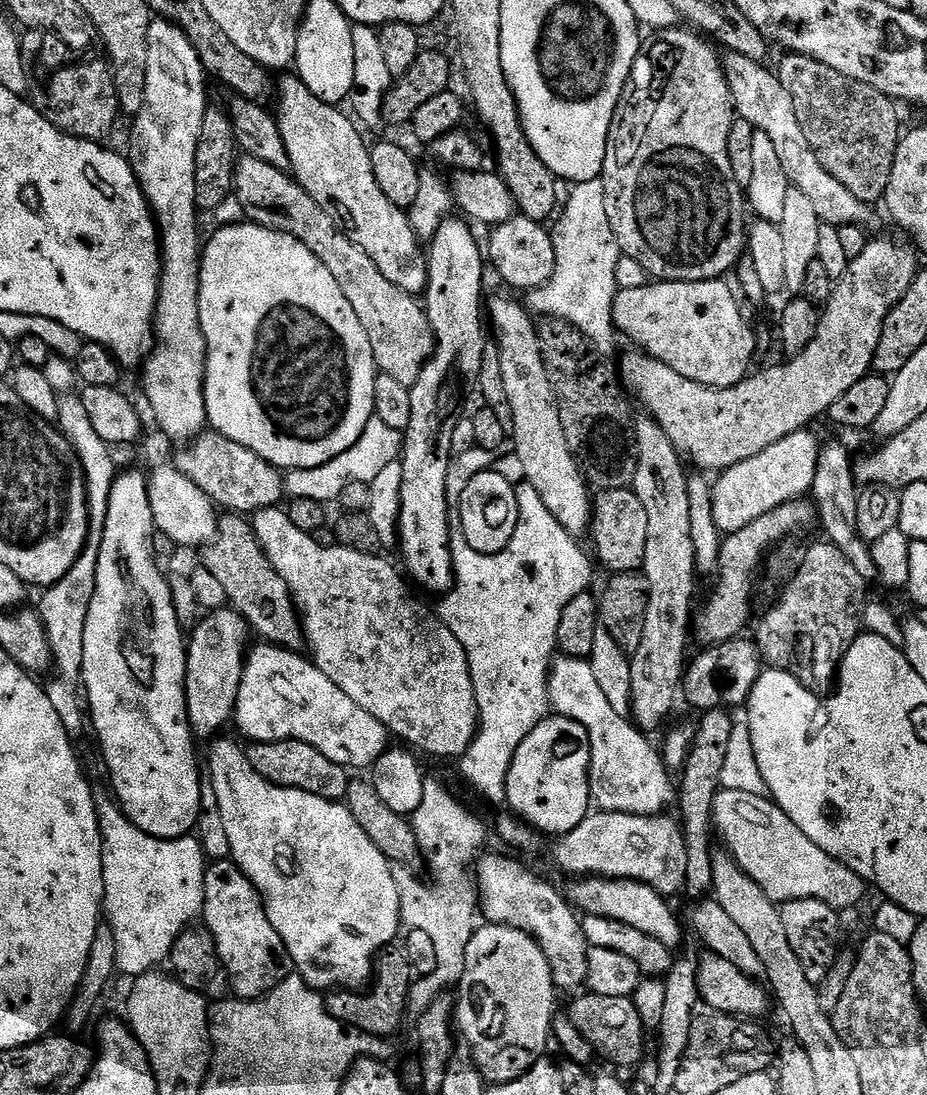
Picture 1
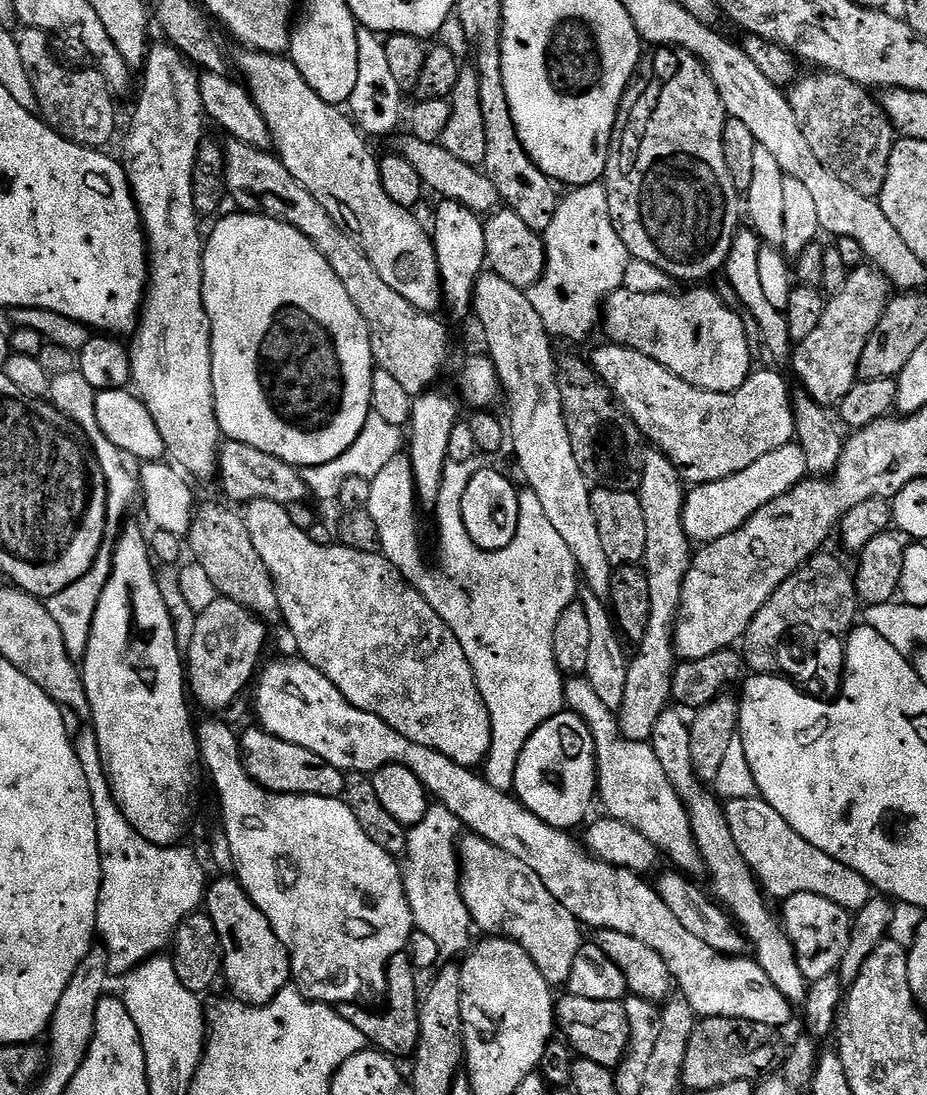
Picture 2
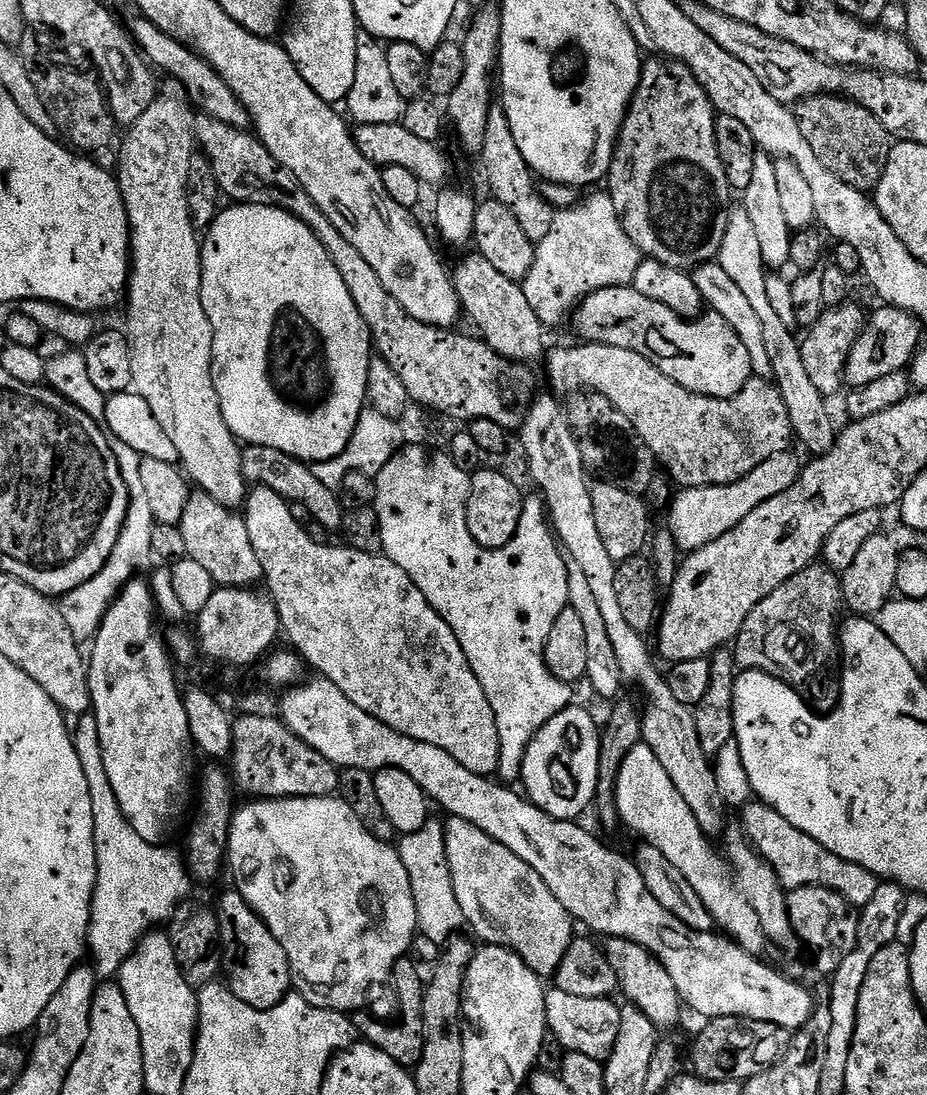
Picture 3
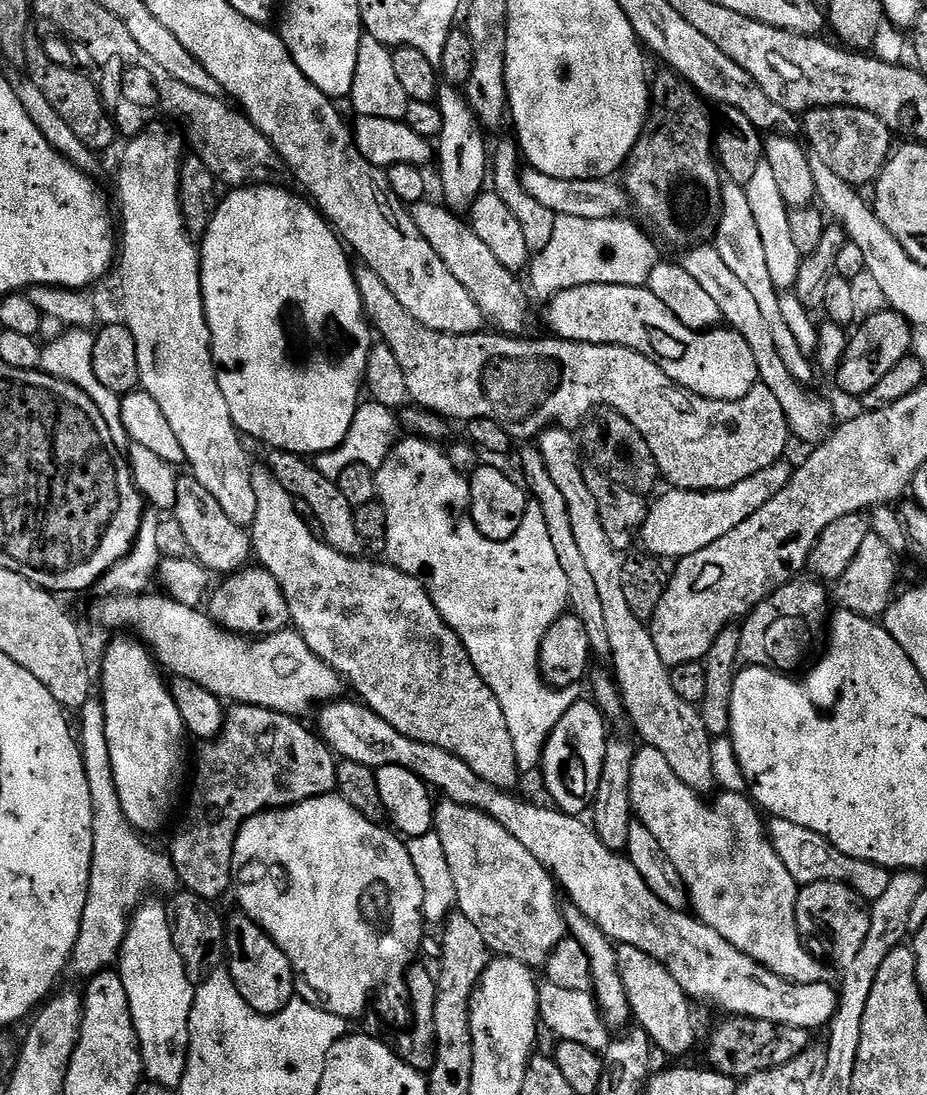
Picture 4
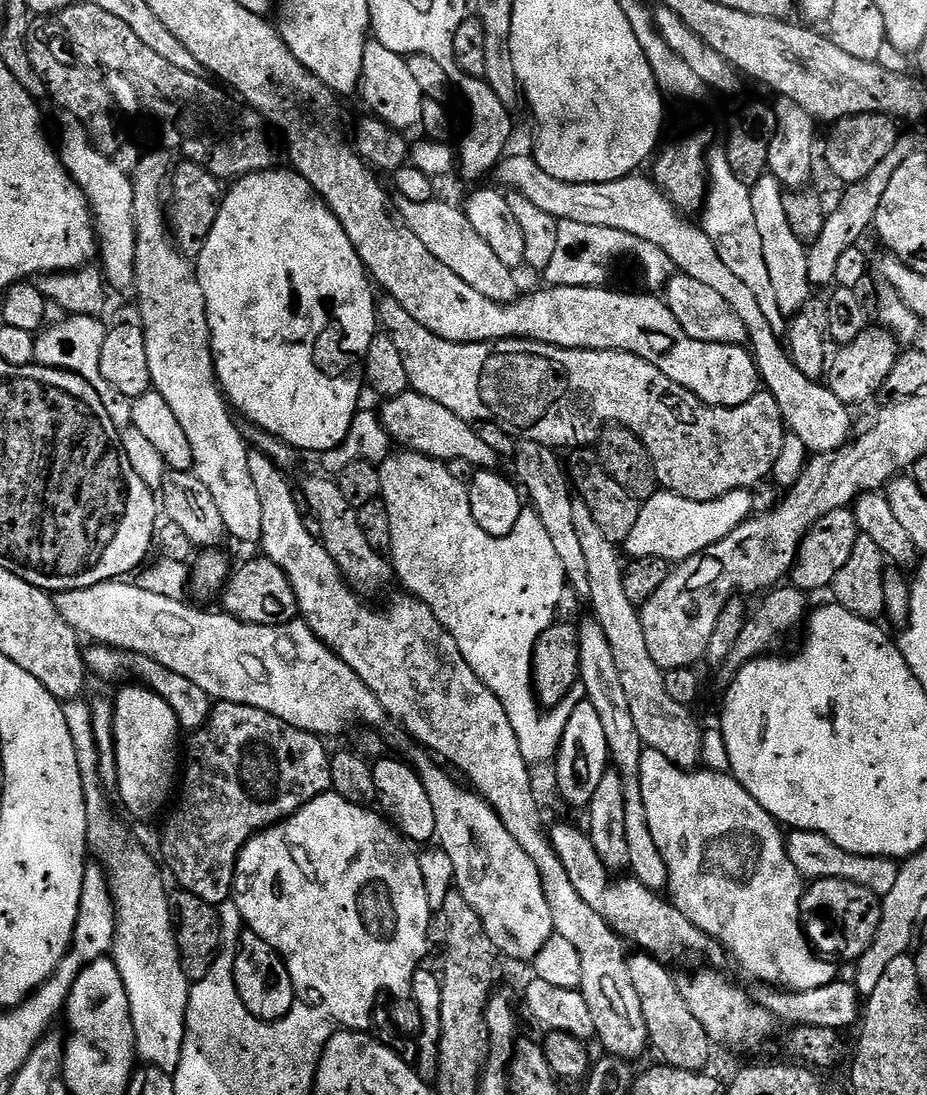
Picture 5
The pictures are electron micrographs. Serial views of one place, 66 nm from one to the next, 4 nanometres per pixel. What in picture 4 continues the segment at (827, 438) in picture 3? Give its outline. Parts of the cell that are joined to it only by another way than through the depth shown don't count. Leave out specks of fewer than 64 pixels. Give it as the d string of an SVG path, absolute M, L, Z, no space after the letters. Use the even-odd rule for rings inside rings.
M722 183L722 214L714 247L718 250L718 254L722 254L722 262L730 266L732 273L750 289L750 295L758 302L760 312L770 325L778 358L782 358L786 370L790 370L792 377L800 384L811 385L813 361L802 354L802 348L798 346L798 341L794 339L784 321L780 302L781 289L774 286L774 278L770 278L770 270L766 267L766 250L762 247L762 234L758 234L758 222L754 222L754 213L750 211L750 198L745 185Z

